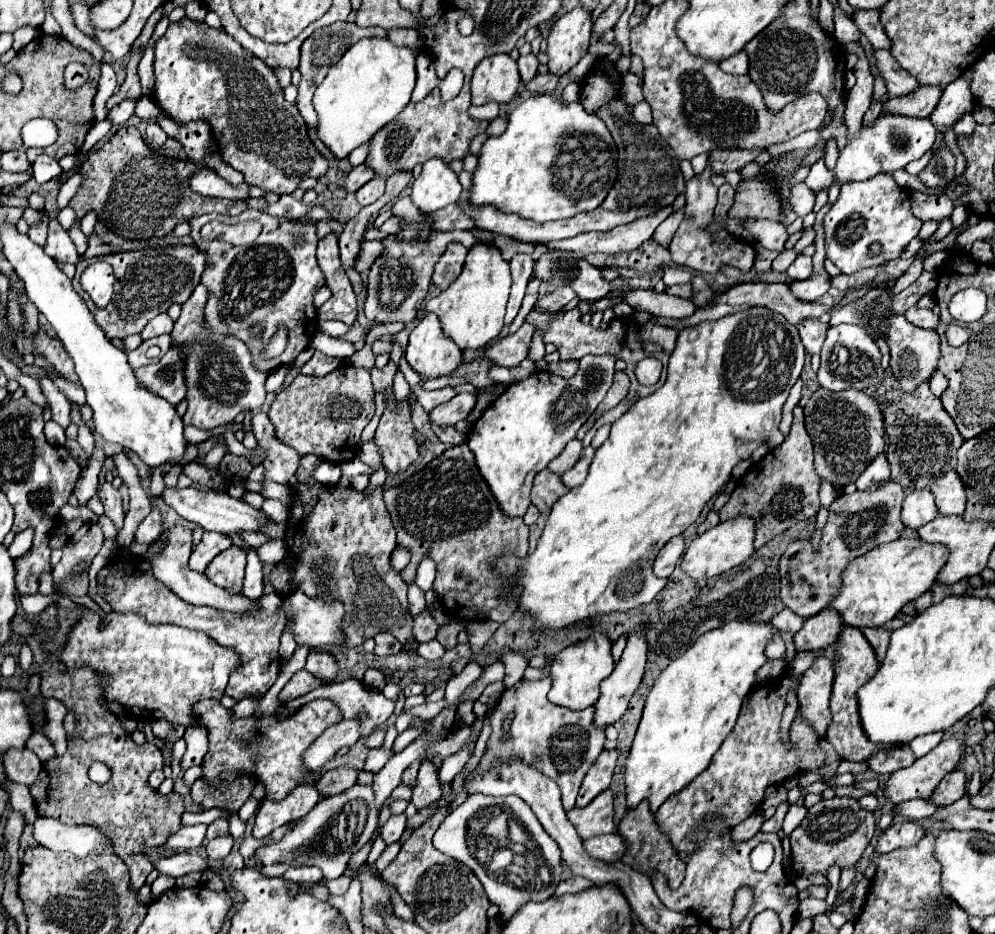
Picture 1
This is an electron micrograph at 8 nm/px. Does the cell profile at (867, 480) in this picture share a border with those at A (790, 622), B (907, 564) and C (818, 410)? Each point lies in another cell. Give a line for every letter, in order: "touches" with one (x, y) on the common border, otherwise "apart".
A: apart
B: apart
C: touches (868, 465)

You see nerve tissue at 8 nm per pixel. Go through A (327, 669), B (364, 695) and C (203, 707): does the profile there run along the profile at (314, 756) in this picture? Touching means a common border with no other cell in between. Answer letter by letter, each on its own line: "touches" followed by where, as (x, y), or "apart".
A: apart
B: touches (357, 720)
C: touches (312, 743)

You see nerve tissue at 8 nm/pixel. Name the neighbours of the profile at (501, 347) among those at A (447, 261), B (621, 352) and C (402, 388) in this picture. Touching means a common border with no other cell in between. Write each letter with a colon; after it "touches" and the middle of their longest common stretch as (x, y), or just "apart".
A: apart
B: touches (531, 323)
C: apart

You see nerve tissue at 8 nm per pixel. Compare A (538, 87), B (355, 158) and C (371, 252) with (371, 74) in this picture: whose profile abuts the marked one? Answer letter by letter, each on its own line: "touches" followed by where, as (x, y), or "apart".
A: apart
B: touches (357, 147)
C: apart

